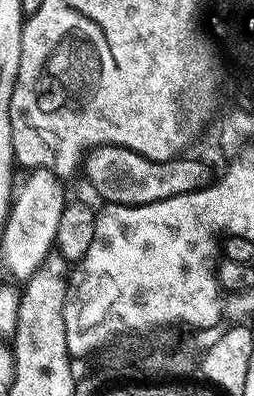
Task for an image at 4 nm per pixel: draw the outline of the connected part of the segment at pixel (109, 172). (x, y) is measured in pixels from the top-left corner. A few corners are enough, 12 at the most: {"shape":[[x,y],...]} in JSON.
{"shape":[[120,145],[86,152],[102,202],[144,205],[212,184],[210,167]]}

